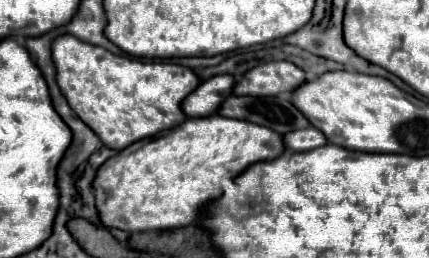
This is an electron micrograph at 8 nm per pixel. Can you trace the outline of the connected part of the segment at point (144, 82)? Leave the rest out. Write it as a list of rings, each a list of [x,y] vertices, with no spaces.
[[[70,34],[54,40],[52,58],[58,86],[70,102],[70,108],[114,150],[124,150],[142,138],[182,124],[188,118],[182,102],[200,84],[200,78],[190,68],[116,56],[102,46],[82,42]]]

